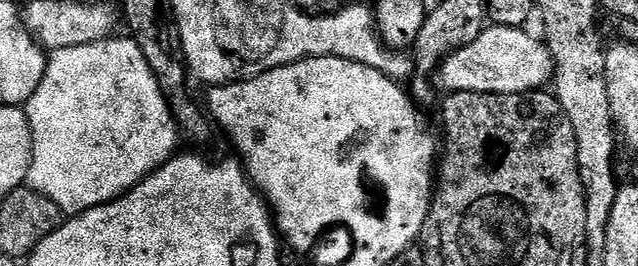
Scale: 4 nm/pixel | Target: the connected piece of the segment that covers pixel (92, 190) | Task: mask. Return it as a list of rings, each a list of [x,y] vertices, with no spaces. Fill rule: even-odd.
[[[111,38],[92,42],[88,46],[68,46],[67,48],[55,48],[49,53],[44,70],[44,78],[40,86],[36,86],[36,94],[32,94],[30,101],[24,106],[28,114],[28,122],[32,126],[32,138],[34,139],[34,153],[32,154],[32,166],[30,167],[29,187],[35,188],[40,194],[52,198],[56,206],[67,216],[79,216],[82,212],[92,210],[101,204],[107,204],[117,200],[126,192],[131,192],[144,178],[148,178],[157,168],[163,168],[175,155],[178,140],[180,141],[180,128],[174,122],[174,115],[170,113],[170,103],[164,98],[160,90],[160,82],[156,82],[156,74],[152,74],[152,66],[148,58],[144,58],[144,50],[140,50],[137,39],[117,40]]]

